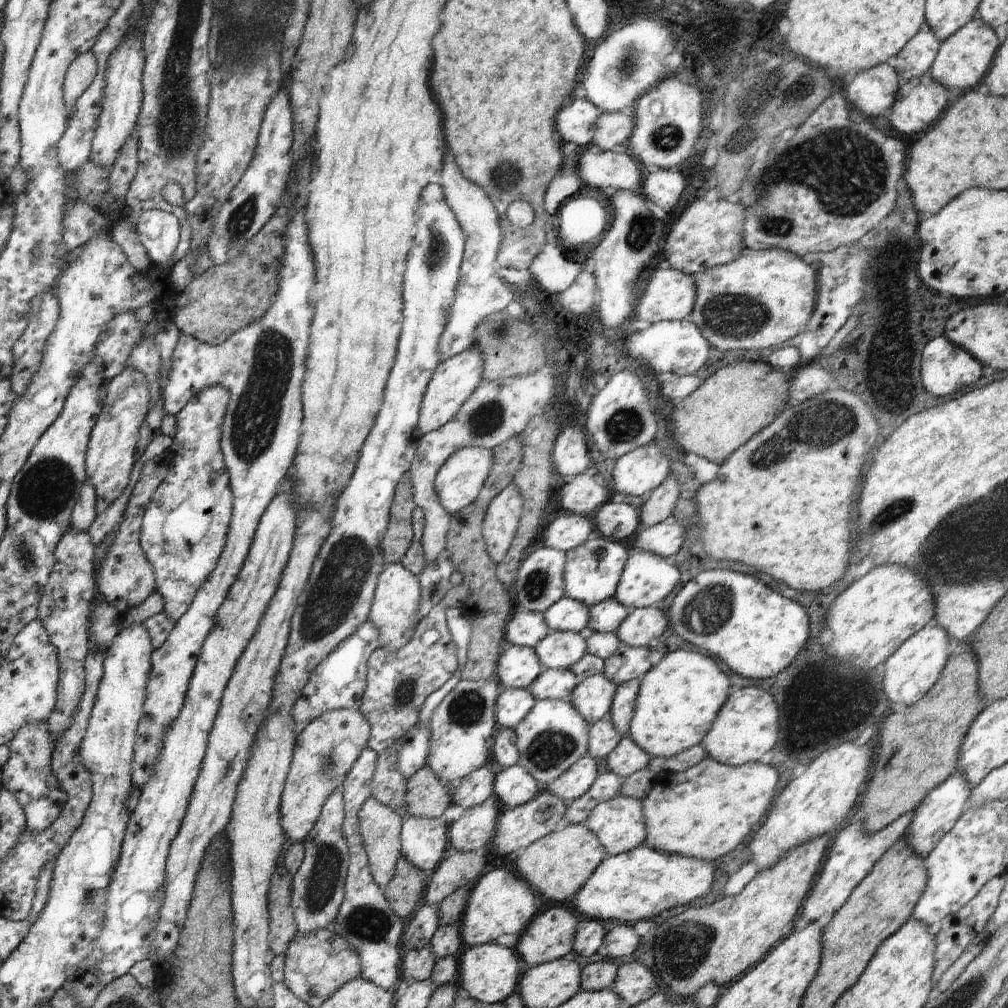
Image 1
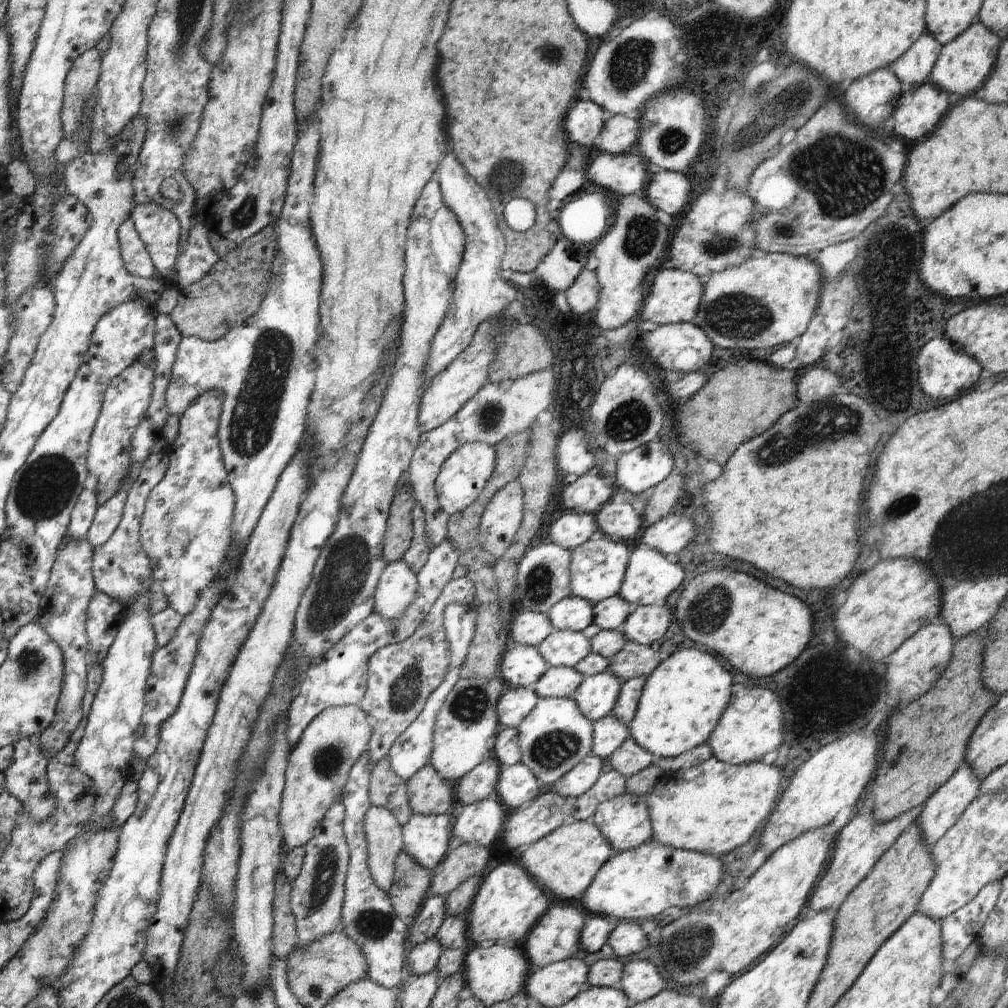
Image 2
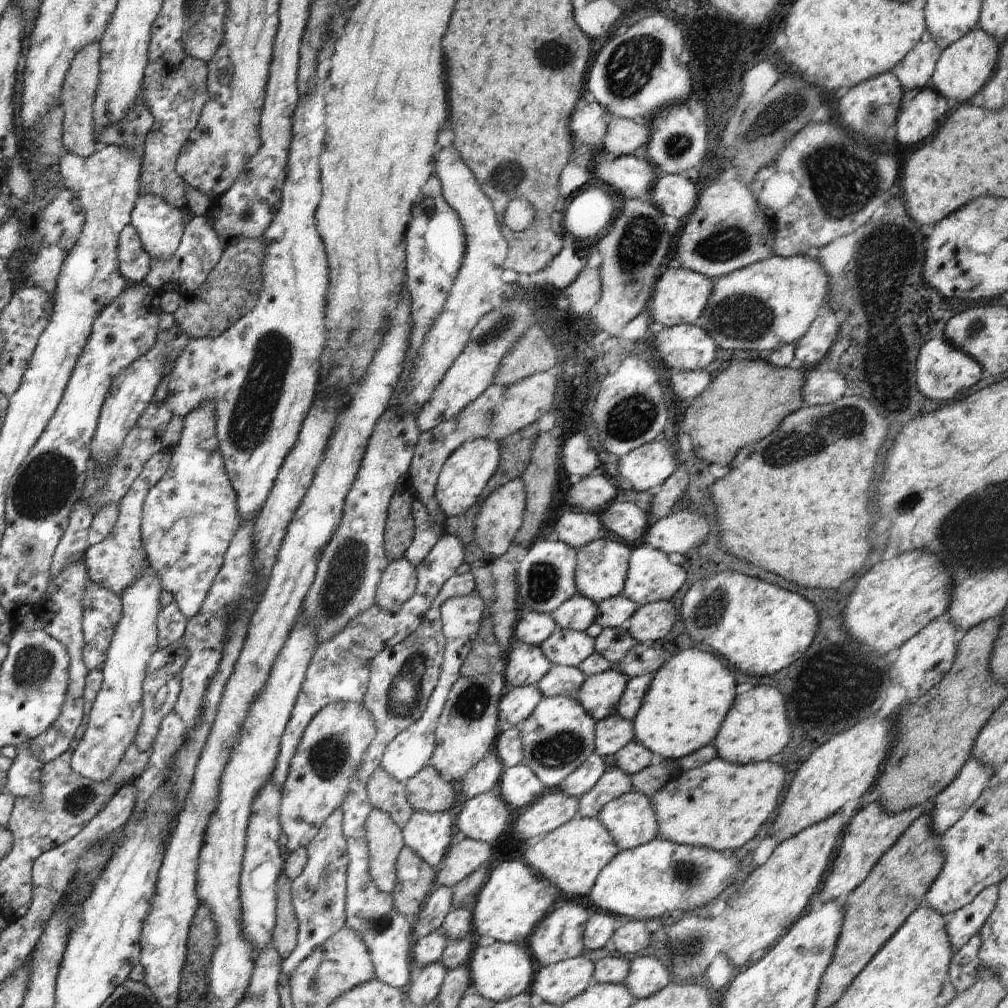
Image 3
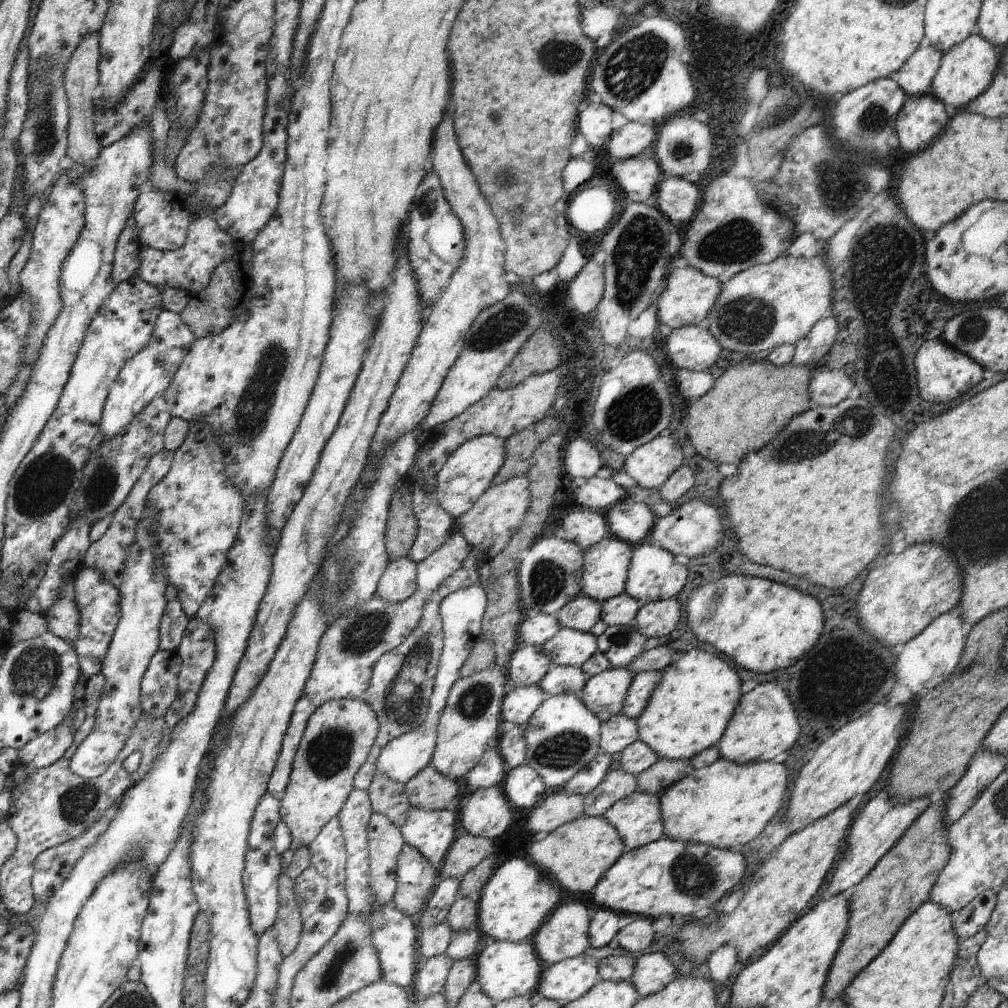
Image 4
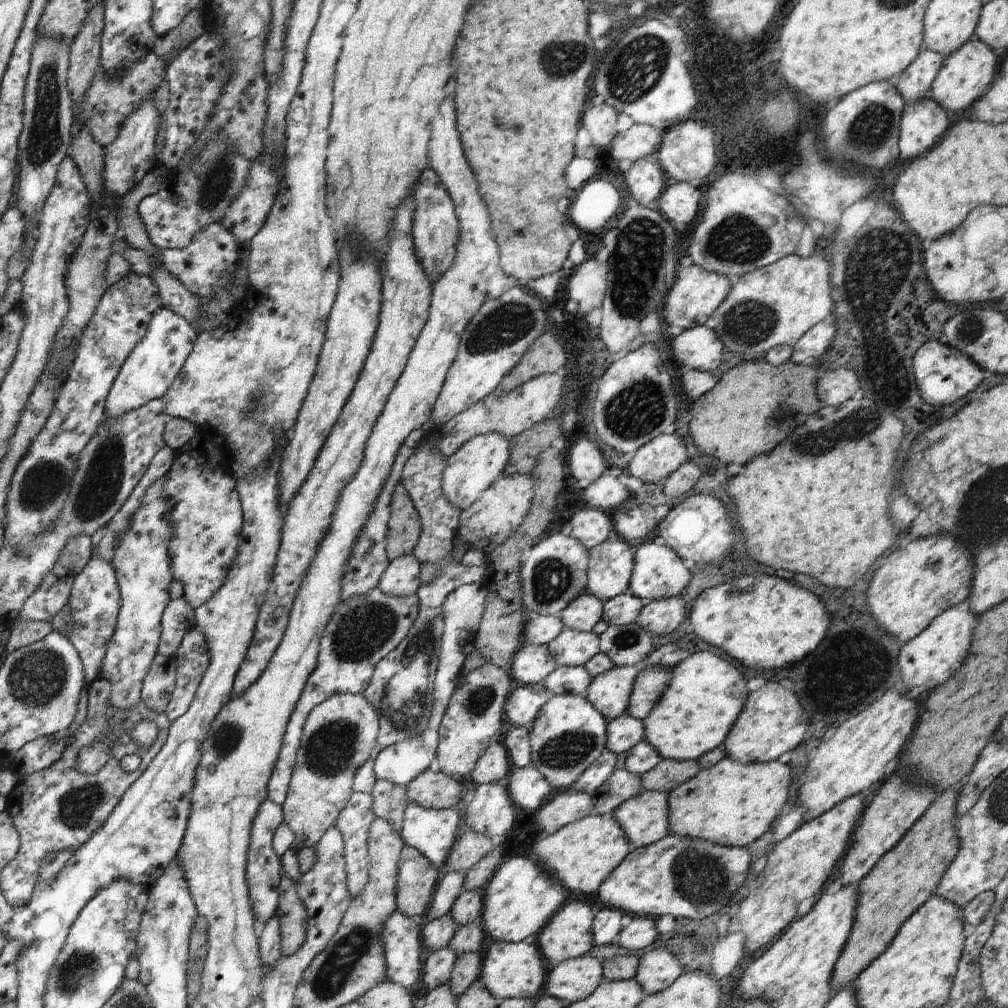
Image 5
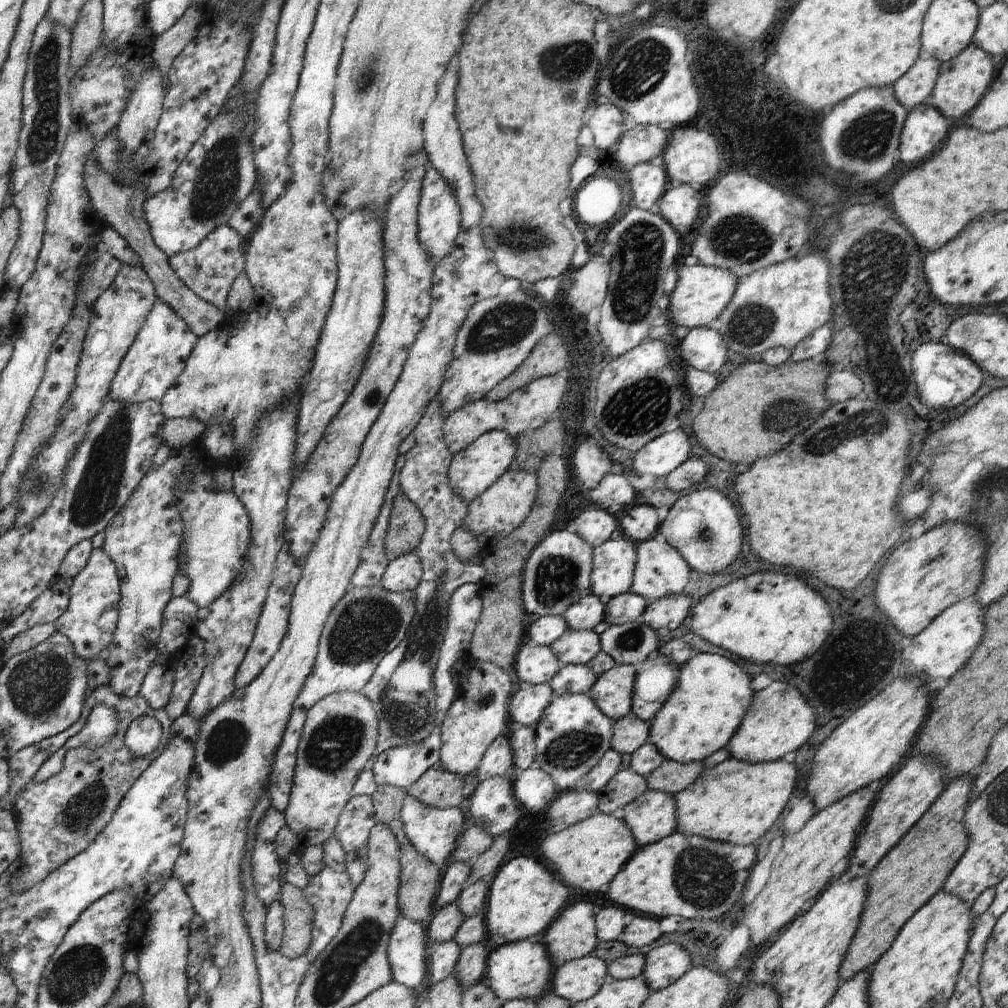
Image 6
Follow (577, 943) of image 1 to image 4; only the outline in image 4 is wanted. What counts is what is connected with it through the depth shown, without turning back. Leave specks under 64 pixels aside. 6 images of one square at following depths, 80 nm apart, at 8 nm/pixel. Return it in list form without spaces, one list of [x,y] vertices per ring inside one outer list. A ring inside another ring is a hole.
[[[592,908],[592,917],[588,929],[589,946],[600,948],[608,945],[617,936],[620,929],[621,914],[610,909]]]

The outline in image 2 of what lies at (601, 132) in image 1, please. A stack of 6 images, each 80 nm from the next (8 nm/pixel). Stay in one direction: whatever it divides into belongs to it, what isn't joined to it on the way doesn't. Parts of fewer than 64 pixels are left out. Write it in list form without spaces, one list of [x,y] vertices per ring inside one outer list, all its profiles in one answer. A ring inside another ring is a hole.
[[[612,115],[604,122],[597,145],[604,153],[632,152],[639,137],[639,122],[626,115]]]

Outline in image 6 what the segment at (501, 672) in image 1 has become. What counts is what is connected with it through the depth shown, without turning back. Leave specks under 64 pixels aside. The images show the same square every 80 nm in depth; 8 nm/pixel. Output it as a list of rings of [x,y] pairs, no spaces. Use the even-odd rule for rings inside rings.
[[[525,643],[515,656],[515,680],[528,684],[547,683],[564,666],[550,645]]]

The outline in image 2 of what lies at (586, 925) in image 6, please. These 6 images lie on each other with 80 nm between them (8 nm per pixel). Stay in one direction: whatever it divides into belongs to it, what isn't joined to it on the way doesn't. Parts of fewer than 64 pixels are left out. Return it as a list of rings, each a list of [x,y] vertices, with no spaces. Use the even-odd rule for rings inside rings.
[[[551,906],[528,931],[523,951],[530,963],[543,967],[544,965],[574,958],[580,953],[579,936],[582,930],[586,912],[576,906]]]

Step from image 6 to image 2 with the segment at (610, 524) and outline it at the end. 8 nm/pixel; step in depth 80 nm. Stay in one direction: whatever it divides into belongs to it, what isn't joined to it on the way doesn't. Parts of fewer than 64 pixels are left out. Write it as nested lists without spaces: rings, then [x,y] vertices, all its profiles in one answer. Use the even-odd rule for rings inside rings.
[[[590,513],[564,514],[548,528],[546,541],[571,550],[584,544],[598,529],[595,515]]]

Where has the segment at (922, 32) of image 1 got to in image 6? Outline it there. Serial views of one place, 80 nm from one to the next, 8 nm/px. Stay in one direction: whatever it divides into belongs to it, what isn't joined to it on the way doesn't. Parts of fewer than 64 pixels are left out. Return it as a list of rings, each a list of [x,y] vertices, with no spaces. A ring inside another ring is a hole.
[[[923,52],[910,70],[891,84],[895,97],[908,113],[911,108],[930,100],[941,63]]]

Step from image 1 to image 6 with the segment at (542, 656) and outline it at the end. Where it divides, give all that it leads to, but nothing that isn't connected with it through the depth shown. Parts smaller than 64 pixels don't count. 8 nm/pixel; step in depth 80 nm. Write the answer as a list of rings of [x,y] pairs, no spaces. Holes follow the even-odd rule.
[[[568,629],[550,648],[564,665],[586,665],[601,651],[601,644],[593,630]]]

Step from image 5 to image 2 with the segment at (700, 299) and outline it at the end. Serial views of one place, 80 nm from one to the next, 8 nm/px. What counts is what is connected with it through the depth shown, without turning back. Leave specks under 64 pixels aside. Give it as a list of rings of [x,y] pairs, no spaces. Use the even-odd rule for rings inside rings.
[[[663,269],[657,272],[650,291],[643,300],[639,320],[651,320],[659,325],[690,322],[698,312],[703,282],[703,278],[682,269]]]

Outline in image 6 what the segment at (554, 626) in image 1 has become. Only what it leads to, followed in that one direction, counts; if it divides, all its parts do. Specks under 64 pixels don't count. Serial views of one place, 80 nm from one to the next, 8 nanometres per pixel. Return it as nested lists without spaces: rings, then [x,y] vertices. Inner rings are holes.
[[[596,595],[583,596],[571,604],[562,614],[568,629],[577,631],[593,630],[593,628],[604,621],[605,599]]]

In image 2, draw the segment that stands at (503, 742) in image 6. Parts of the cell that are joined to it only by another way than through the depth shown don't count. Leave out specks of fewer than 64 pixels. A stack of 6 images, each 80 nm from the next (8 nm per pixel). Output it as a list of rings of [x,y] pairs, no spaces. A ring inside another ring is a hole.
[[[495,758],[480,763],[460,779],[454,796],[462,805],[471,805],[497,794],[500,769]]]

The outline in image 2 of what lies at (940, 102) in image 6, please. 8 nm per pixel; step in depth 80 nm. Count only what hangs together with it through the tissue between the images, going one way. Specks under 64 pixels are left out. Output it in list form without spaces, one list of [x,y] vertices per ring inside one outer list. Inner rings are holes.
[[[976,20],[961,35],[948,44],[941,45],[938,58],[929,74],[931,82],[948,94],[960,94],[961,97],[978,95],[984,81],[992,72],[1000,43],[1000,35],[992,32],[982,21]]]

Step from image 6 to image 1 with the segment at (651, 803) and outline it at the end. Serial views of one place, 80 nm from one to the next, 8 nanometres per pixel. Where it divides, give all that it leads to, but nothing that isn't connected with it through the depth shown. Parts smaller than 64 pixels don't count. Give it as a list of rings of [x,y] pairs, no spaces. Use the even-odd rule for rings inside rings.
[[[618,794],[610,800],[597,804],[583,823],[598,837],[607,855],[617,855],[634,850],[645,842],[645,820],[639,799],[622,797]]]

